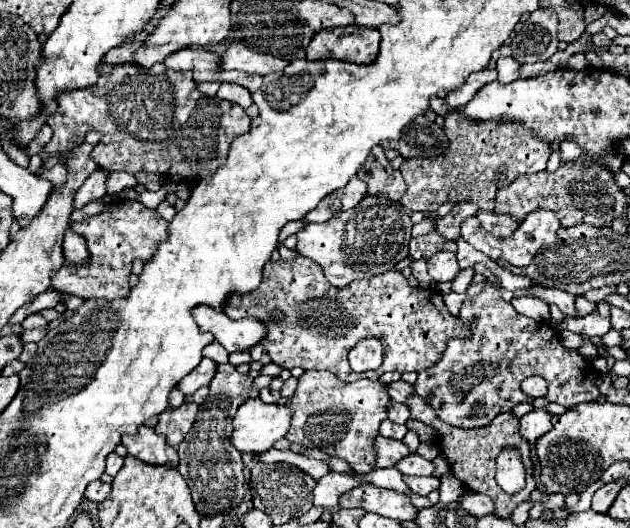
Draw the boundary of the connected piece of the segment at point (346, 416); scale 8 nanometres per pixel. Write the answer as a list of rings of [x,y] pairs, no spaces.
[[[305,371],[297,379],[297,391],[287,401],[291,409],[287,439],[307,449],[317,447],[327,455],[341,457],[357,473],[369,473],[377,463],[373,441],[379,435],[379,423],[387,419],[389,401],[387,385],[381,383],[379,377],[347,383],[329,371]]]

